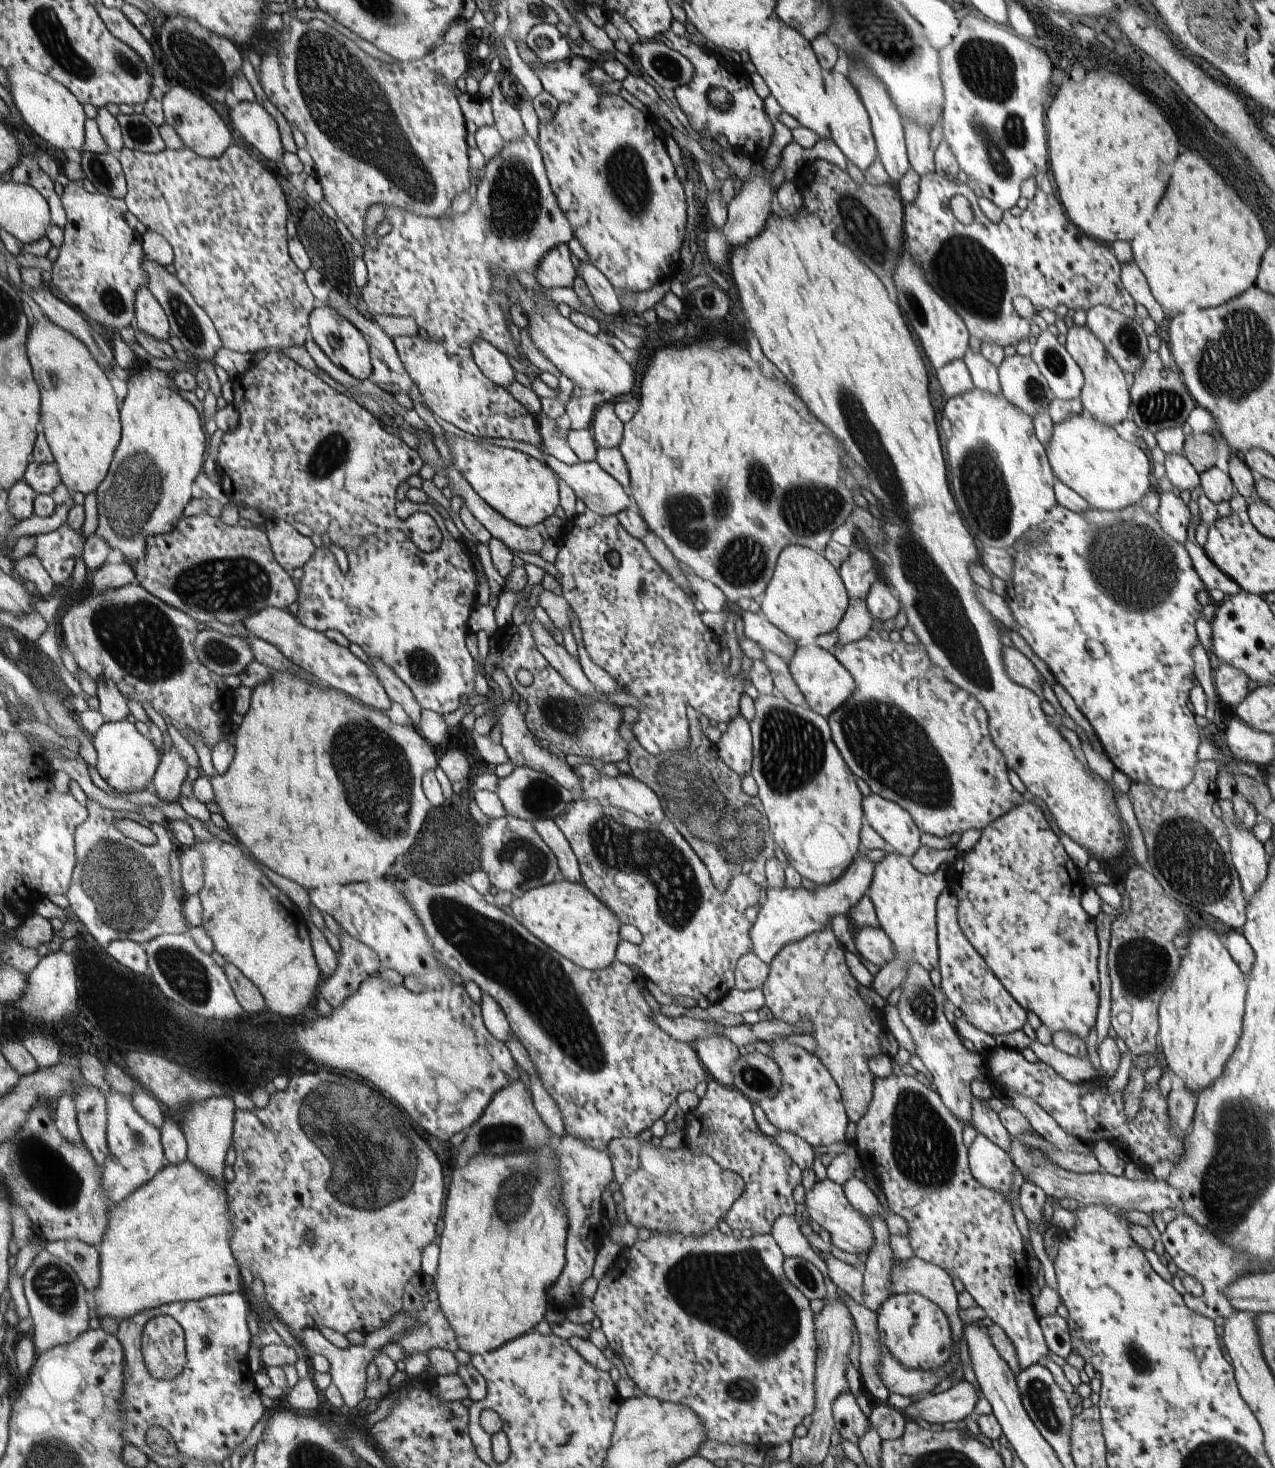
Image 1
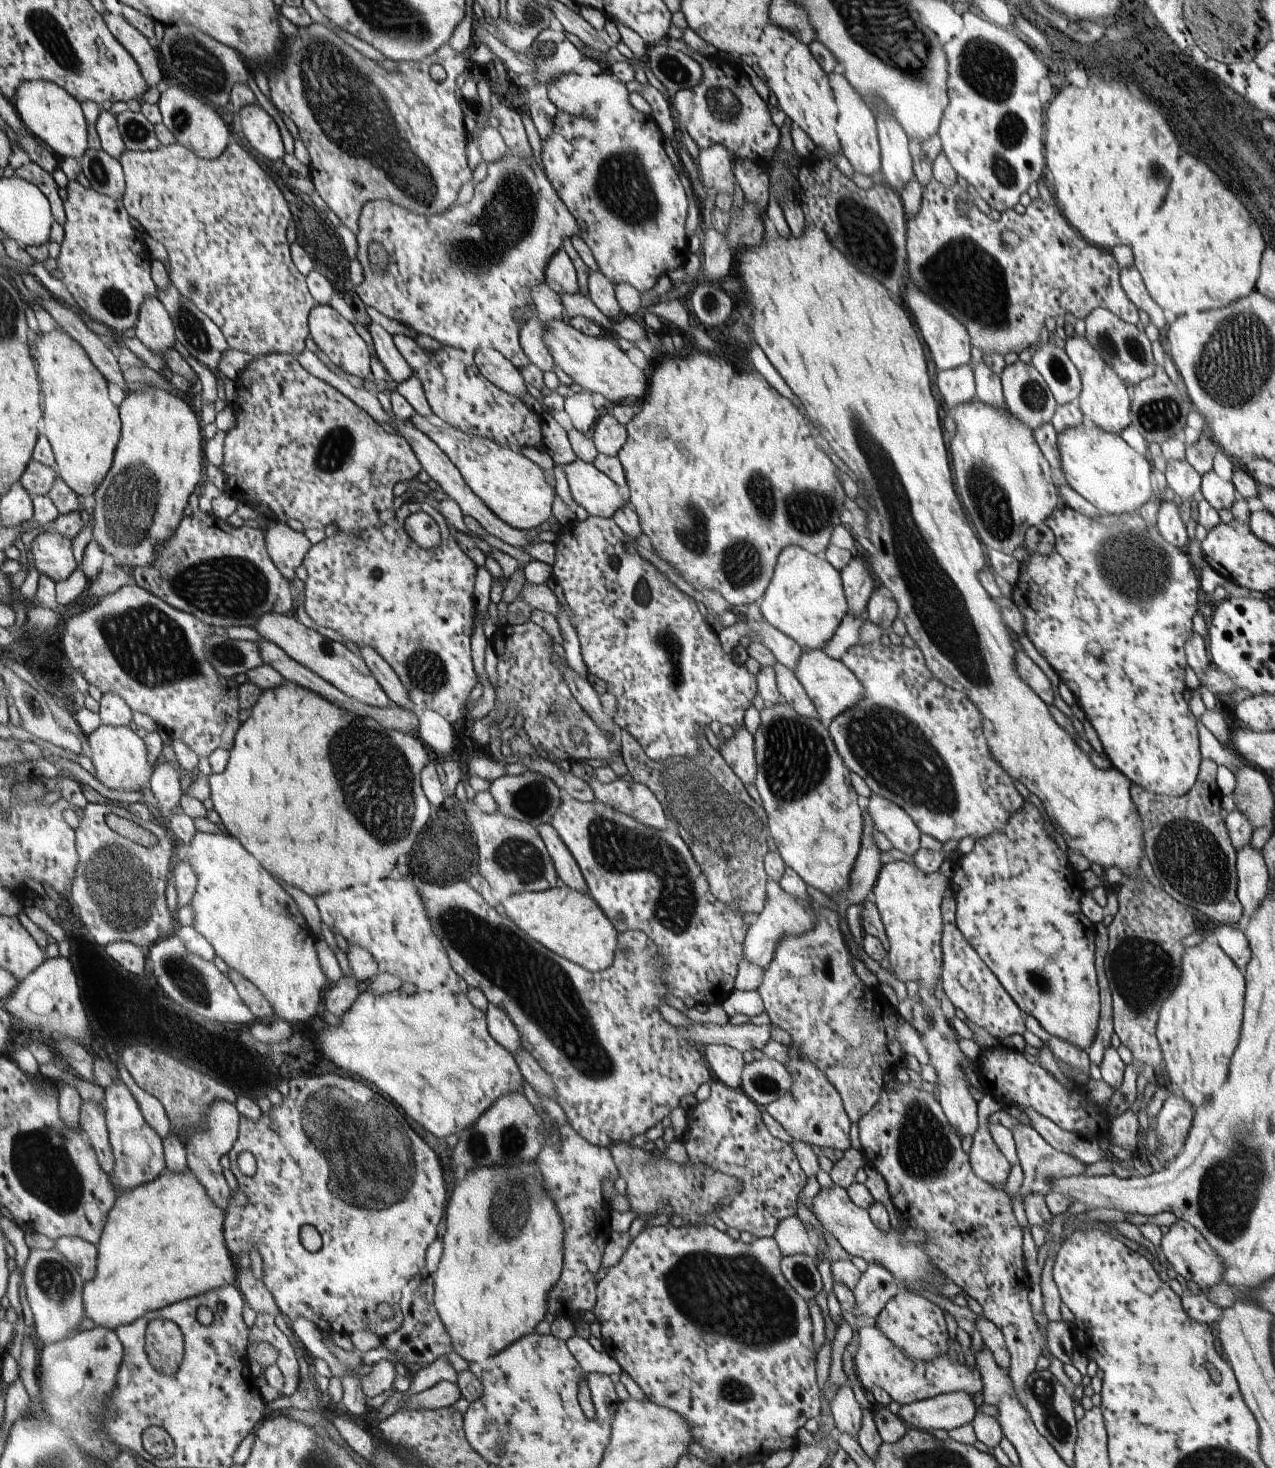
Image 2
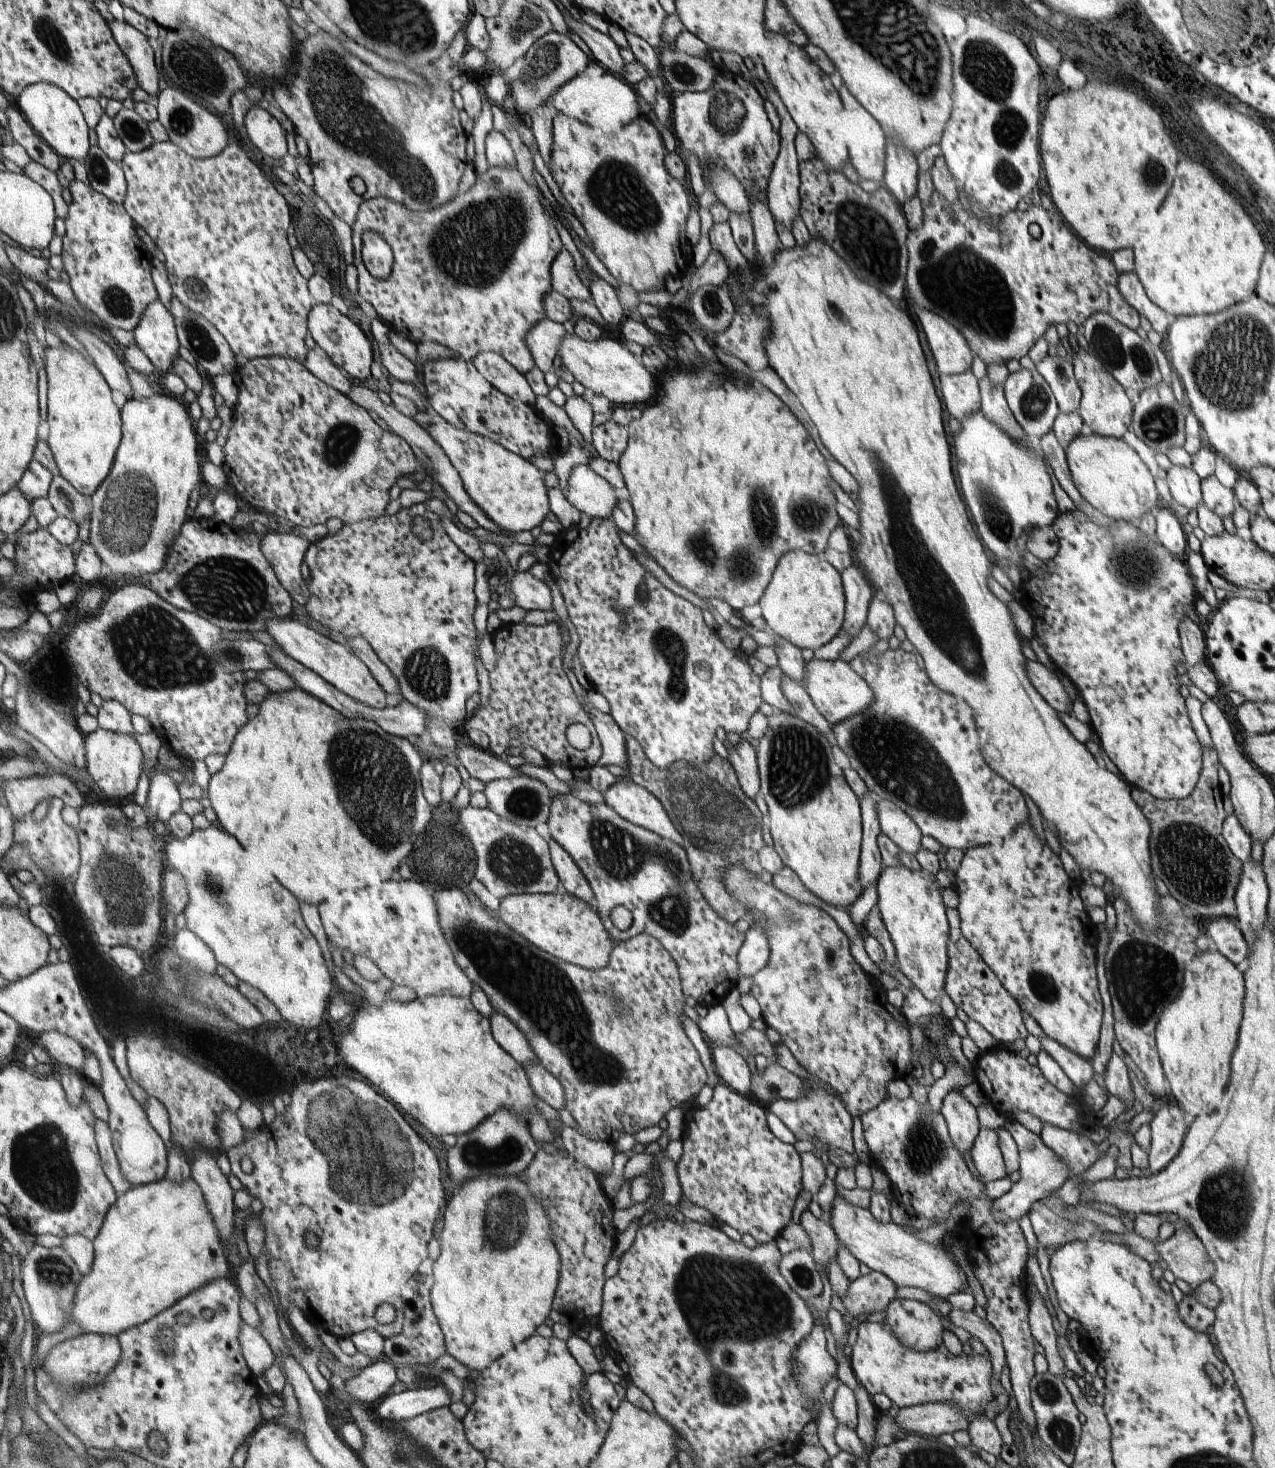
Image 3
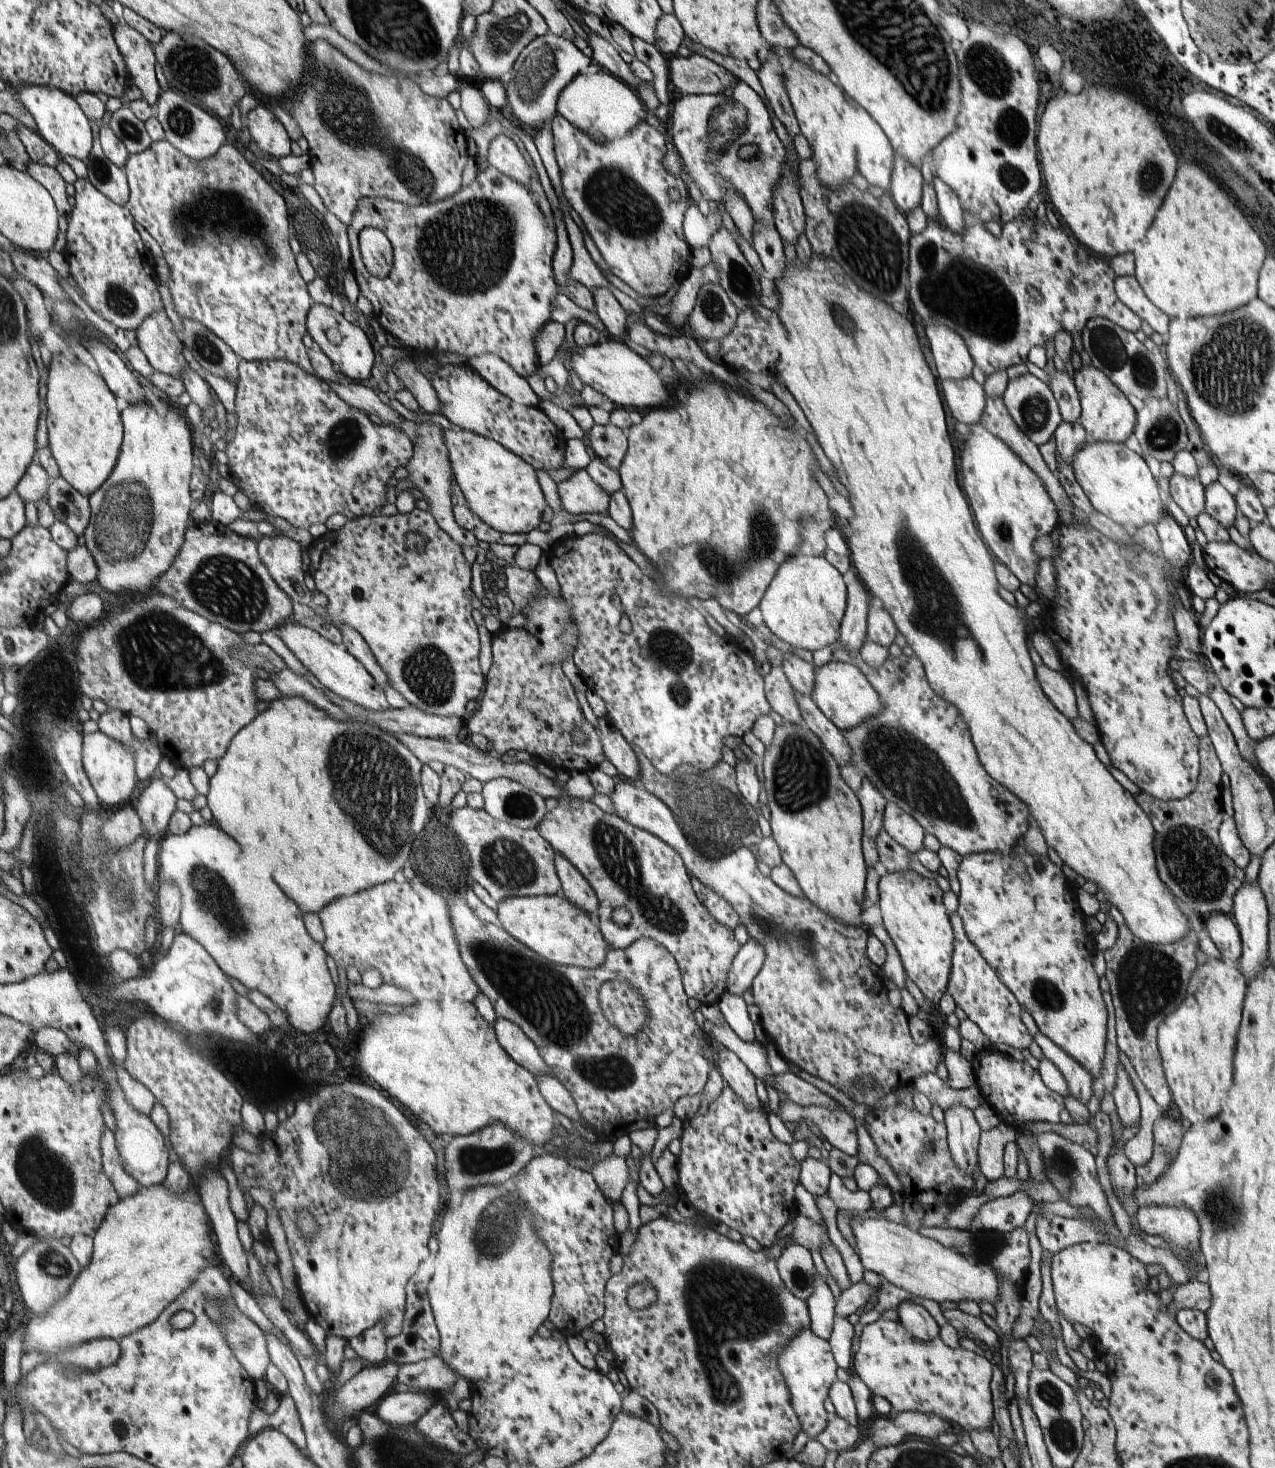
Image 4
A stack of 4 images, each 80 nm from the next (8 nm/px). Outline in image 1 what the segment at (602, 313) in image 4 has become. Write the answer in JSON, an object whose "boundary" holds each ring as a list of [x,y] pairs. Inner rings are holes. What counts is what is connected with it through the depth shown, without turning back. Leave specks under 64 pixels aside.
{"boundary":[[[580,262],[578,276],[584,280],[596,306],[605,316],[620,316],[623,314],[617,290],[590,262]]]}

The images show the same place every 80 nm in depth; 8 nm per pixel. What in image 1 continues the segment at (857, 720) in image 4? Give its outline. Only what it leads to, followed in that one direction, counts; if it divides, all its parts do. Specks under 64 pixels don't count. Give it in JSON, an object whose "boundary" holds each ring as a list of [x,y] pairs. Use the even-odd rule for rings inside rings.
{"boundary":[[[817,645],[798,647],[788,667],[800,692],[804,694],[808,707],[826,719],[852,696],[856,688],[852,674],[838,662],[832,651],[826,651]]]}

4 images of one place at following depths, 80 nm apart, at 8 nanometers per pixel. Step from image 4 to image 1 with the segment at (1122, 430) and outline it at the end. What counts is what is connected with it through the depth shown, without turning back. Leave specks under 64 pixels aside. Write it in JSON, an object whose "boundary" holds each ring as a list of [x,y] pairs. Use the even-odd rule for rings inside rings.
{"boundary":[[[1074,323],[1068,330],[1064,346],[1083,373],[1084,385],[1079,396],[1083,410],[1090,414],[1094,420],[1098,420],[1110,428],[1114,428],[1114,425],[1129,418],[1131,399],[1125,374],[1114,362],[1114,358],[1110,358],[1104,344],[1098,342],[1095,334],[1088,330],[1088,326],[1078,326]]]}

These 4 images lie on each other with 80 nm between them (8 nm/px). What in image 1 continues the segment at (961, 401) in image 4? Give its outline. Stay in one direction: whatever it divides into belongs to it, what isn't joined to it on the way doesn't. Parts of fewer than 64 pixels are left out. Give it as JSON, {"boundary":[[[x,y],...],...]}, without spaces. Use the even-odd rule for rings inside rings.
{"boundary":[[[952,360],[946,366],[936,369],[936,378],[948,398],[954,398],[954,396],[974,390],[970,372],[963,360]]]}

